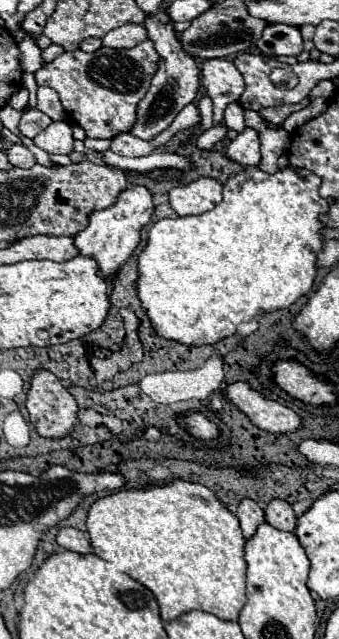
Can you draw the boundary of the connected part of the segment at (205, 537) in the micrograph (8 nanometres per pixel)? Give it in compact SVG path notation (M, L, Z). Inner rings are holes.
M176 479L166 485L150 483L142 489L122 489L98 499L88 511L86 525L94 553L100 559L118 565L118 569L154 593L160 605L162 621L174 621L192 609L212 613L220 619L238 621L238 615L246 605L246 539L238 517L228 511L208 487Z

